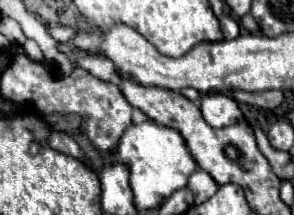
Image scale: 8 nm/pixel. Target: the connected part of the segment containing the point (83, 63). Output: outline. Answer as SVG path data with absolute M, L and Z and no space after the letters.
M57 43L57 49L61 53L65 53L71 63L79 65L81 69L85 69L87 73L91 73L93 77L97 77L101 81L109 81L109 79L115 79L117 77L113 65L109 65L109 61L105 61L101 57L81 57L81 55L77 55L73 51L73 47L69 43Z

